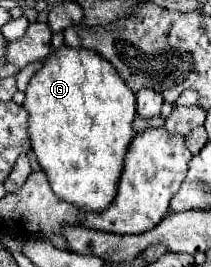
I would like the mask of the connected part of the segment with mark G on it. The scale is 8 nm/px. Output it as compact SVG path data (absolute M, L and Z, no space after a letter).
M62 46L52 50L26 88L24 108L28 112L32 150L46 172L54 194L84 210L102 212L108 208L116 196L116 184L122 172L126 148L134 138L132 120L136 116L136 94L130 90L118 70L108 64L104 56L86 48Z

